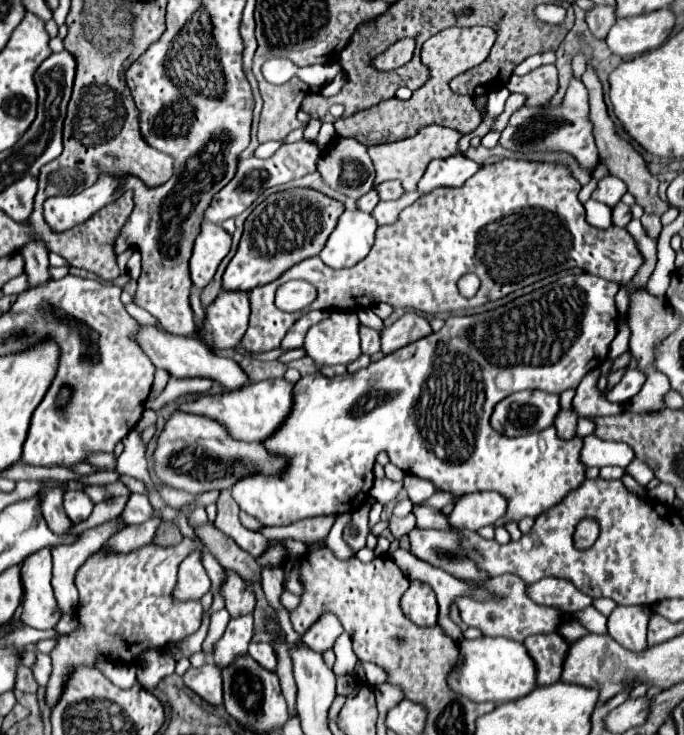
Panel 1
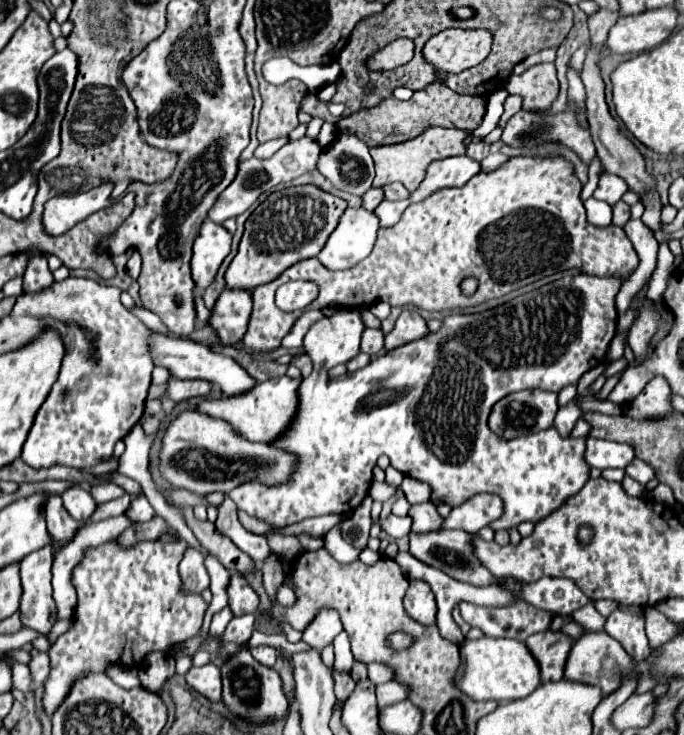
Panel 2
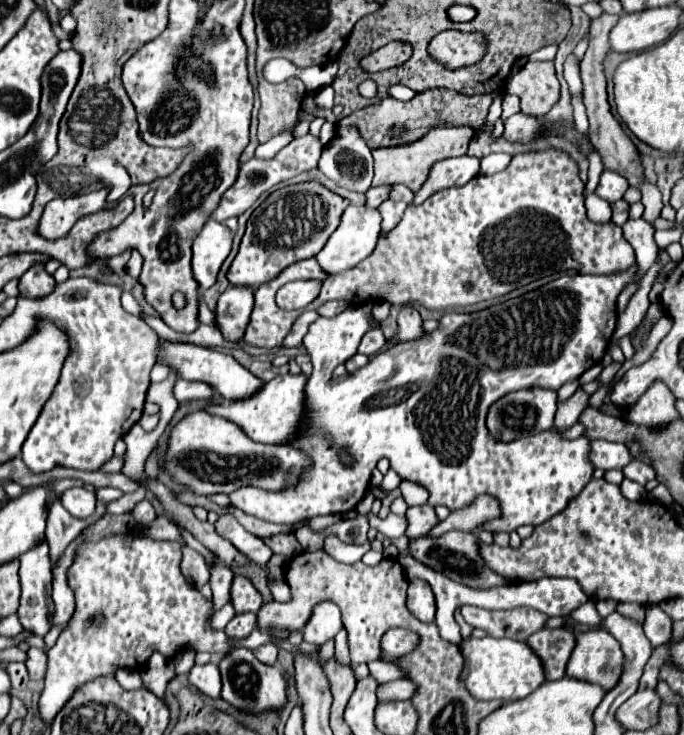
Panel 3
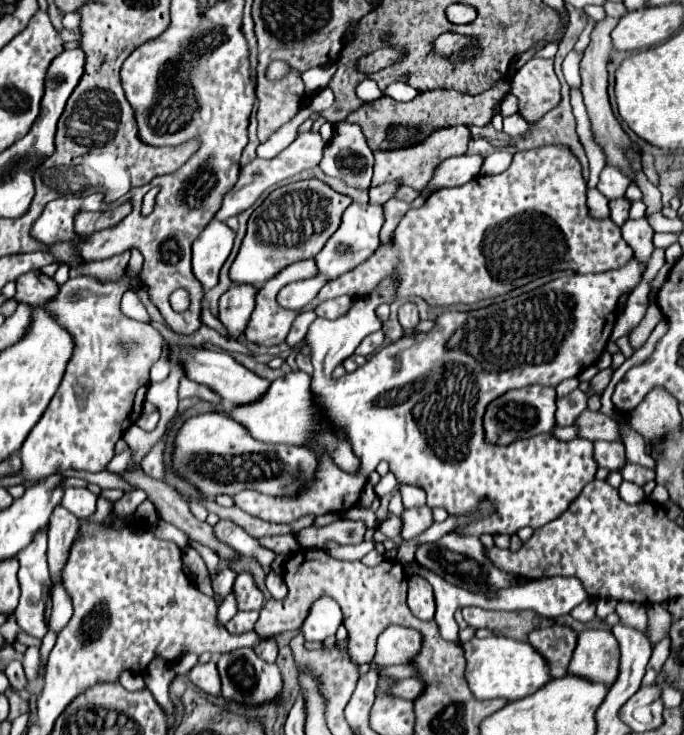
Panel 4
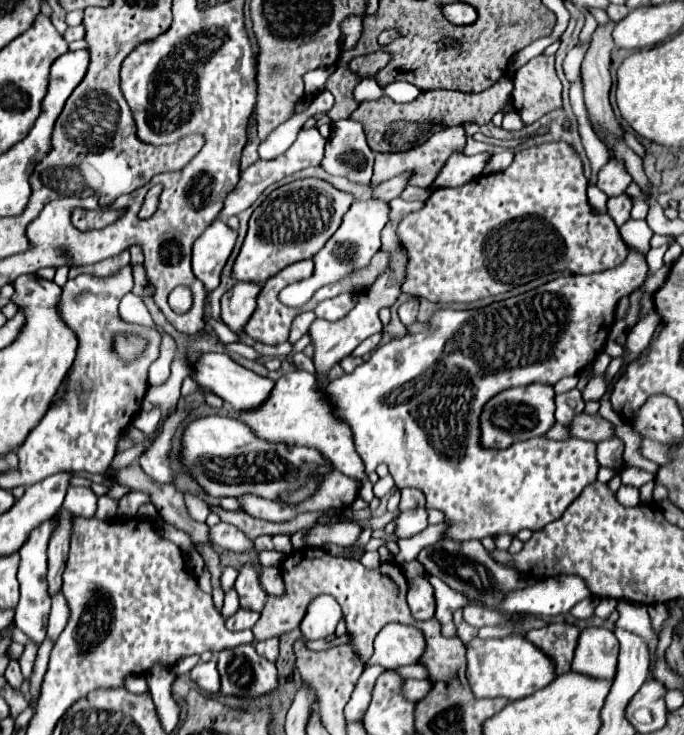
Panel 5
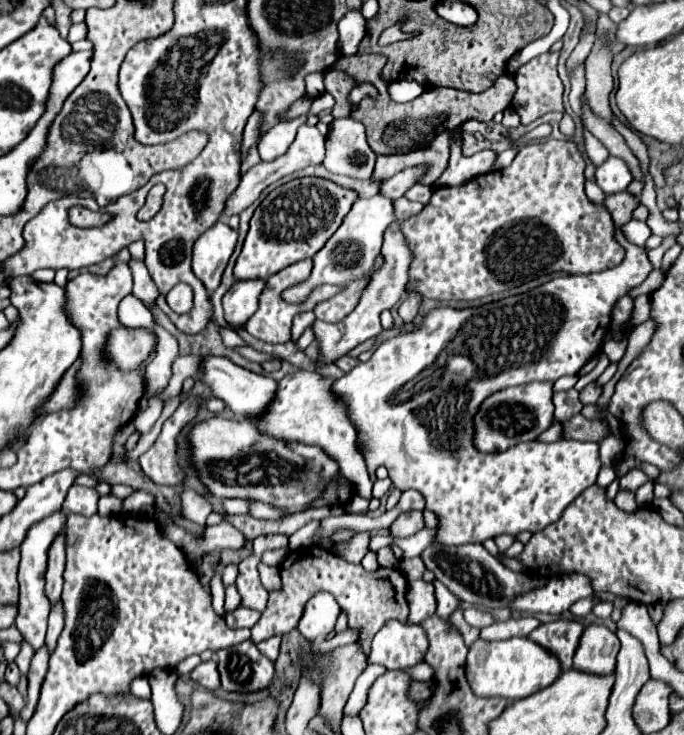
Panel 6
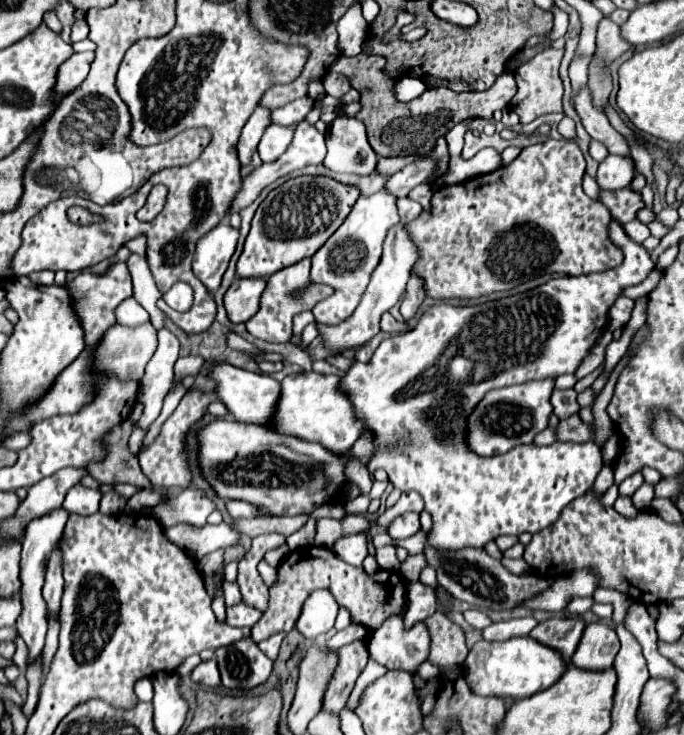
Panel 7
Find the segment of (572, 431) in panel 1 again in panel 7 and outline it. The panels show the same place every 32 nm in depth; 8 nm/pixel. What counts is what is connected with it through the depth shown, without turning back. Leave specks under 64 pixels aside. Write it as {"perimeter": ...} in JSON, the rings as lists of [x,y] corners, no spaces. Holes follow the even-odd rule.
{"perimeter":[[[570,388],[570,390],[554,390],[552,406],[554,406],[554,414],[560,420],[566,420],[568,416],[580,412],[580,404],[576,402],[576,396],[578,396],[578,392],[574,388]]]}

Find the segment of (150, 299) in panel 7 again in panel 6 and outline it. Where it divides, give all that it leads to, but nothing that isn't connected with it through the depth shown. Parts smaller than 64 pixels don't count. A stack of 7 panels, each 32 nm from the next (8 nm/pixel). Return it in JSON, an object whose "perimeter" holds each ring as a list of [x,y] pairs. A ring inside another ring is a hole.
{"perimeter":[[[130,260],[130,270],[134,274],[134,296],[140,298],[146,306],[150,306],[154,300],[156,300],[156,286],[144,266],[144,262],[138,262],[138,260]]]}

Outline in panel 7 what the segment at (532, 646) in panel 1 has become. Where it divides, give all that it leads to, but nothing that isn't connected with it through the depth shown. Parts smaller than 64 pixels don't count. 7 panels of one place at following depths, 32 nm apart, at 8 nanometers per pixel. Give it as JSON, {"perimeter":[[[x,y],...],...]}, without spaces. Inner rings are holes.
{"perimeter":[[[552,618],[540,622],[530,632],[530,636],[536,642],[560,652],[564,664],[572,666],[572,654],[580,642],[582,632],[584,632],[584,622],[580,618]]]}

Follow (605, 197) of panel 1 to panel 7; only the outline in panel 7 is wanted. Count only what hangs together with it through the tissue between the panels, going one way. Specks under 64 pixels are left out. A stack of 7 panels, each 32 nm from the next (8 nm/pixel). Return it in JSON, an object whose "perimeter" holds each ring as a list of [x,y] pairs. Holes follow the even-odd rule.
{"perimeter":[[[610,154],[600,166],[598,166],[598,174],[596,174],[596,180],[598,180],[598,186],[602,190],[622,190],[626,188],[634,178],[634,166],[628,158],[624,156],[614,156]]]}

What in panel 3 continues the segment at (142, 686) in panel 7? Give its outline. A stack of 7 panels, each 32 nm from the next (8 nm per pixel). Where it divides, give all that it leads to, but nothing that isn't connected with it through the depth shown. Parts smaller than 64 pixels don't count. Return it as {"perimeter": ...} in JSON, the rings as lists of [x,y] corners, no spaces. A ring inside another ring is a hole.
{"perimeter":[[[120,668],[114,672],[114,680],[126,688],[126,690],[136,690],[142,686],[142,680],[140,680],[140,674],[138,670],[132,670],[132,668]]]}

